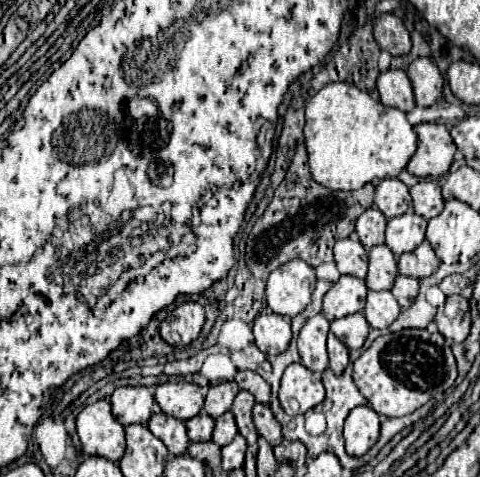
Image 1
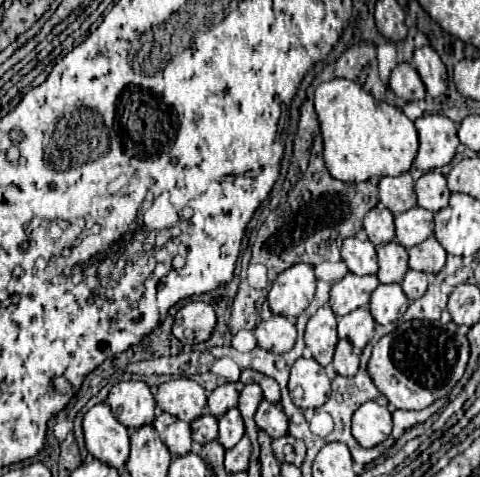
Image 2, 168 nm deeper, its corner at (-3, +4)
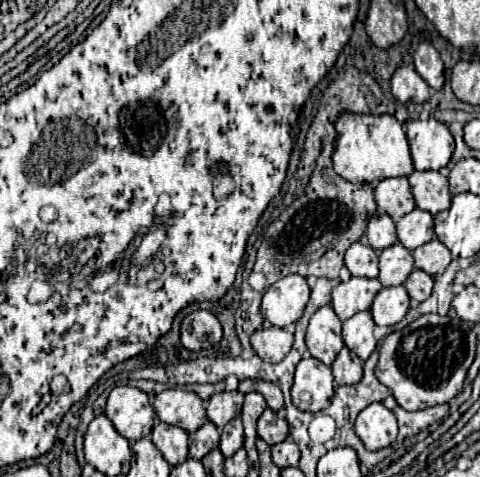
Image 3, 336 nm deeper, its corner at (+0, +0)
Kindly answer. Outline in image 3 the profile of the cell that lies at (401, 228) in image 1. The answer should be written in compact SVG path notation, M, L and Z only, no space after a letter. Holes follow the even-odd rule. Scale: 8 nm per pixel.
M413 209L397 221L397 239L403 247L413 251L415 247L431 241L435 237L433 217L427 211Z

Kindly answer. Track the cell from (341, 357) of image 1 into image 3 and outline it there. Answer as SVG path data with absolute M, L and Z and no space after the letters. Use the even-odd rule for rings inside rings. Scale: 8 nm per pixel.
M343 347L331 365L331 371L337 385L355 385L363 377L363 361Z

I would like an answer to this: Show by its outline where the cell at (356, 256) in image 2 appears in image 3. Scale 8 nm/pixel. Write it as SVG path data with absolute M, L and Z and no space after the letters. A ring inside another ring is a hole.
M357 241L345 253L345 267L357 277L377 277L377 253Z

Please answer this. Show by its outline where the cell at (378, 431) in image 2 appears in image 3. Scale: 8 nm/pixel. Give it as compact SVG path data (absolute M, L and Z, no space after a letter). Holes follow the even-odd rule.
M371 403L357 415L355 433L367 451L379 451L395 441L397 419L389 409L383 407L383 403Z

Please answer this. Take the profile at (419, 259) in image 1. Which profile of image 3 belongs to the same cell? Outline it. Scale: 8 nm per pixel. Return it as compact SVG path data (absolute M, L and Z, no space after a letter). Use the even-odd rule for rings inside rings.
M431 239L429 243L413 249L413 259L417 269L429 275L439 275L451 263L451 253L443 243L439 243L437 239Z

